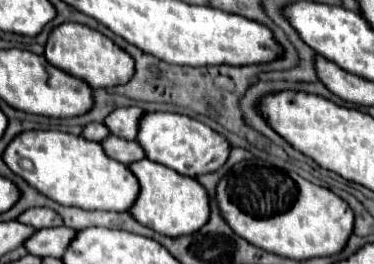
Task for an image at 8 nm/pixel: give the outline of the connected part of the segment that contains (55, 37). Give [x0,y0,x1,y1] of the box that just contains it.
[45,22,135,88]

